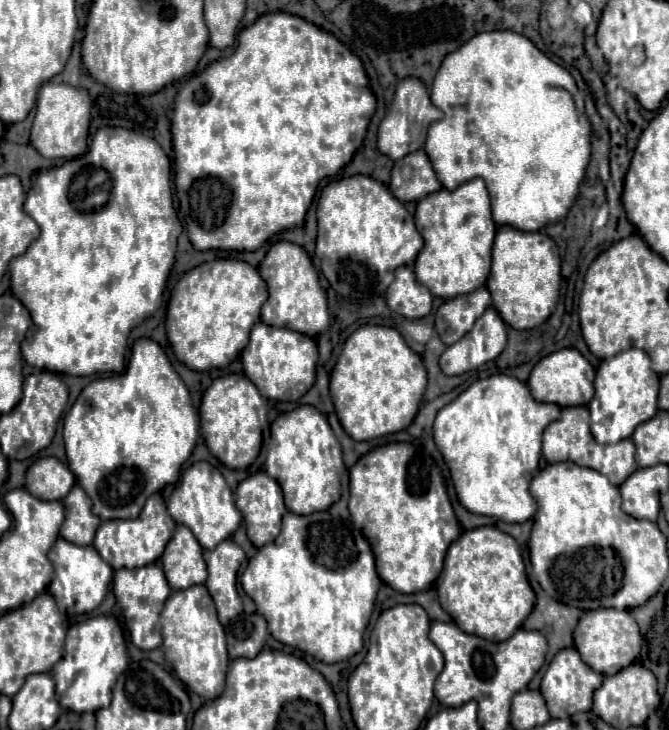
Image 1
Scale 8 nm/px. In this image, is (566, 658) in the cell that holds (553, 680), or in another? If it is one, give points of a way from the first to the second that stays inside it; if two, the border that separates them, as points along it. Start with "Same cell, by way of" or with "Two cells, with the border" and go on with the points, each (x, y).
Same cell, by way of (552, 681), (550, 678)

